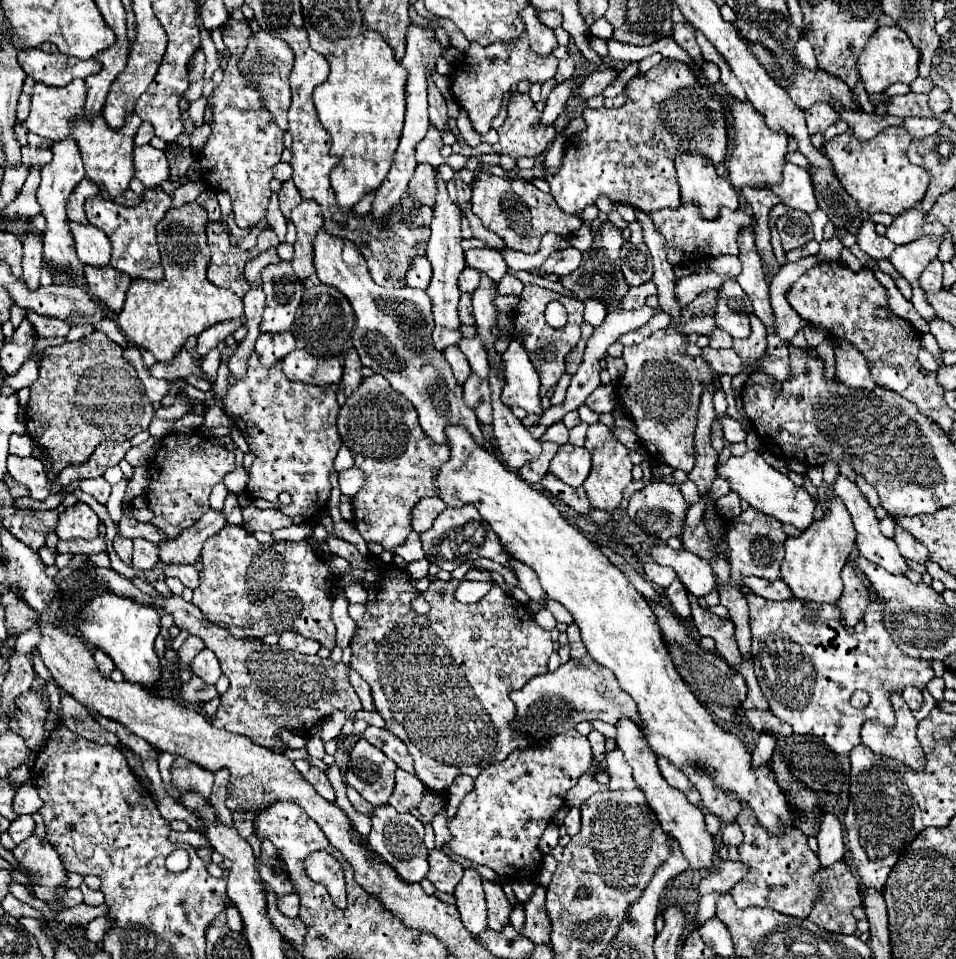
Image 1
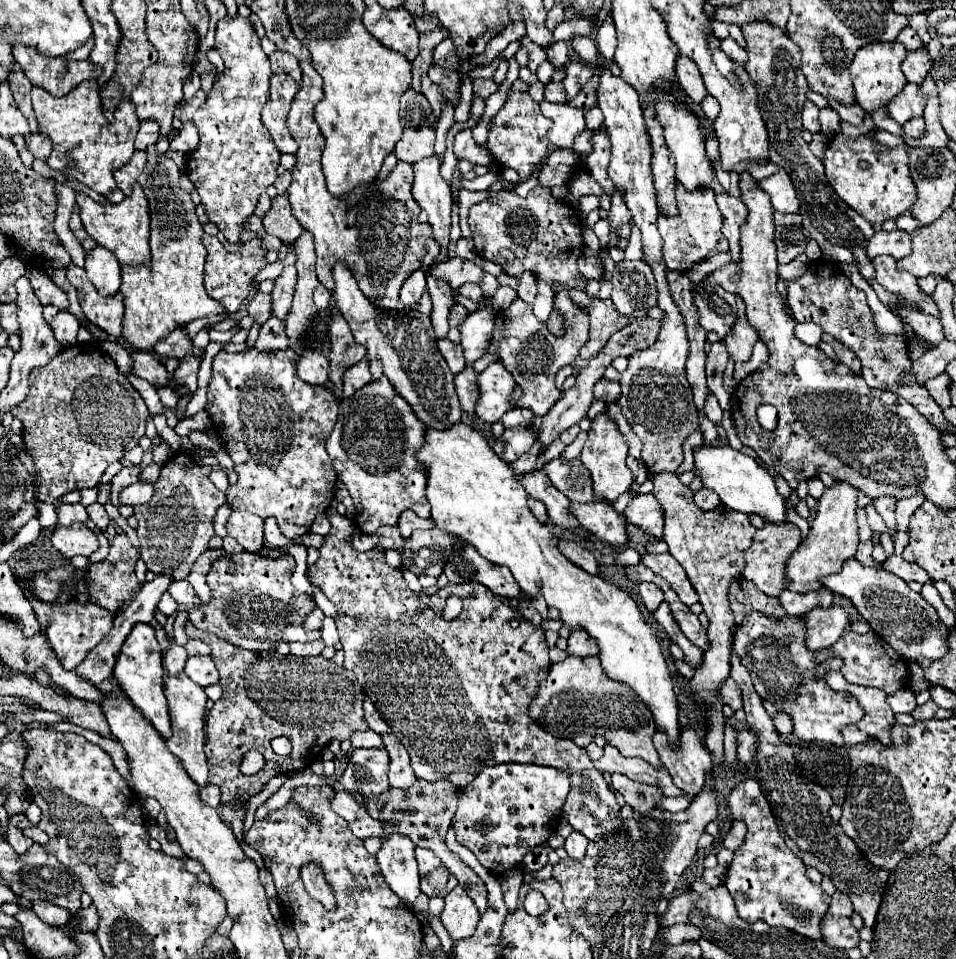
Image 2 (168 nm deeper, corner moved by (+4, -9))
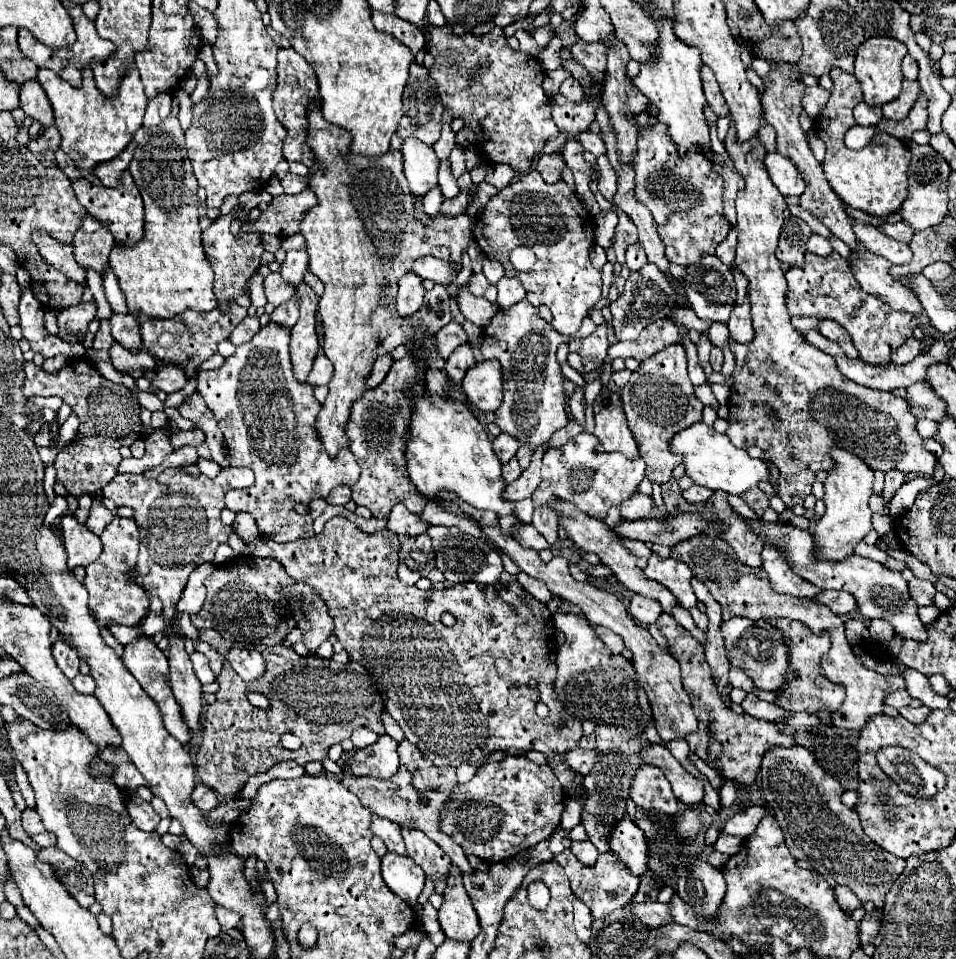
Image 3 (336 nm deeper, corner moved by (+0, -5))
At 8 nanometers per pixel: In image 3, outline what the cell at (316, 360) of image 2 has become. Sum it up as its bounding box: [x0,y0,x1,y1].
[307,354,333,386]

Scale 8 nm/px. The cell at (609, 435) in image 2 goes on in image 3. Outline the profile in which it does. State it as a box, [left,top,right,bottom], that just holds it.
[593,388,639,458]

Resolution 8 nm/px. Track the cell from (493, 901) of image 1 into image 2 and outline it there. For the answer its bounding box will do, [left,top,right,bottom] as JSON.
[363,778,487,914]

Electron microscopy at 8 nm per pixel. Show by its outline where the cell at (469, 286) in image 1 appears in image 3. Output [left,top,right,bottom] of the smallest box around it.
[467,274,489,296]

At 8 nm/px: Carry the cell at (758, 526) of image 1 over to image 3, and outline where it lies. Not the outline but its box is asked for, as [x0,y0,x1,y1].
[761,544,821,598]

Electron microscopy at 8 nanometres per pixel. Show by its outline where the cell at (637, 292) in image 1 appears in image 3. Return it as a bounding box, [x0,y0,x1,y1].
[579,322,609,372]

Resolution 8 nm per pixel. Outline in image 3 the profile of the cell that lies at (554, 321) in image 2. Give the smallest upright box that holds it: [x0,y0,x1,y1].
[473,170,601,336]

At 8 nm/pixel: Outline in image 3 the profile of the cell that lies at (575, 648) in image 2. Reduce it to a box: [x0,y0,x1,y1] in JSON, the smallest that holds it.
[593,626,623,654]

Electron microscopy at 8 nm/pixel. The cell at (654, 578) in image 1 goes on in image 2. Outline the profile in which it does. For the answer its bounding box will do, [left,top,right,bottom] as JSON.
[637,582,663,612]

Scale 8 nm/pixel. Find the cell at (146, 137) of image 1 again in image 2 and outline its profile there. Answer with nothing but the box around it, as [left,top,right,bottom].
[135,122,159,150]

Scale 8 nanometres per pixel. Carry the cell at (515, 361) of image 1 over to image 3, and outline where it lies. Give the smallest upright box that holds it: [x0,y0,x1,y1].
[463,360,503,412]

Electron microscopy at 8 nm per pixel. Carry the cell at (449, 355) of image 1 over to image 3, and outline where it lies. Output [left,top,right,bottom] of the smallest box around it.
[435,320,467,358]

